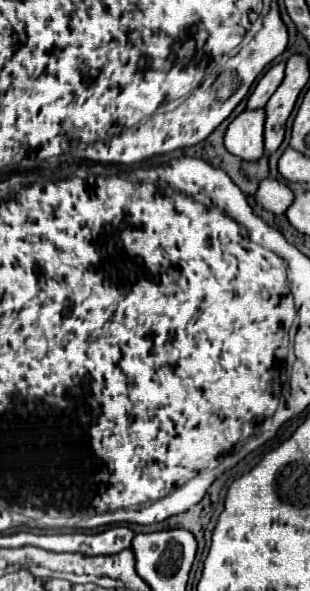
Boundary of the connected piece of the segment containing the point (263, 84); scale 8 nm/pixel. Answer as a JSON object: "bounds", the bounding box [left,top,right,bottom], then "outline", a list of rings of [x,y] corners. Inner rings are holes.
{"bounds":[248,62,284,108],"outline":[[[284,62],[272,66],[262,80],[256,84],[252,96],[248,98],[248,108],[264,108],[266,102],[270,100],[270,96],[276,92],[276,88],[282,84],[284,80]]]}

